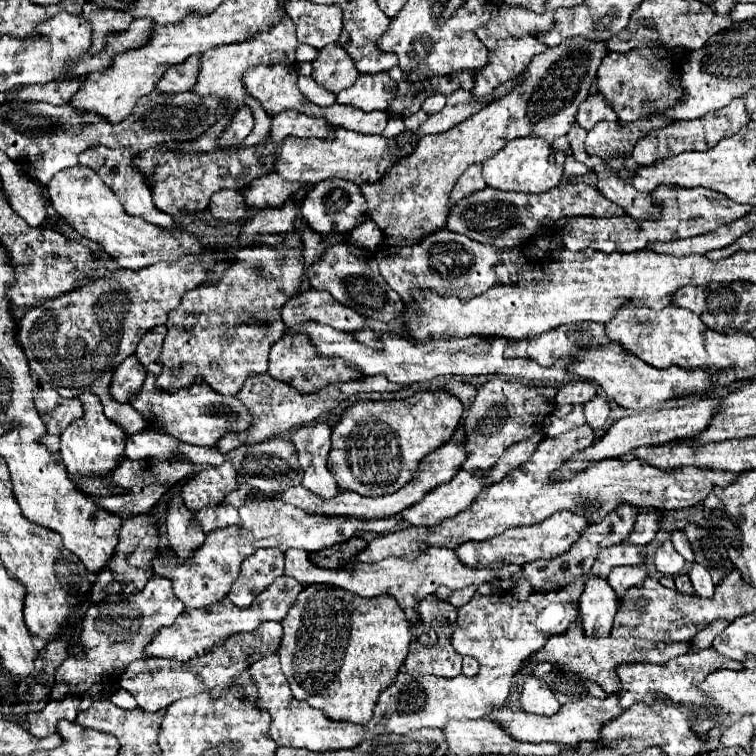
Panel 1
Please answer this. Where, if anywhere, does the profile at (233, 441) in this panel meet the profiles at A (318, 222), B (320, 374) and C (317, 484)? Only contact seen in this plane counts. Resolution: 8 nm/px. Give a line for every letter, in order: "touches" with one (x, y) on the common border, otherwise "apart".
A: apart
B: touches (311, 392)
C: touches (303, 425)

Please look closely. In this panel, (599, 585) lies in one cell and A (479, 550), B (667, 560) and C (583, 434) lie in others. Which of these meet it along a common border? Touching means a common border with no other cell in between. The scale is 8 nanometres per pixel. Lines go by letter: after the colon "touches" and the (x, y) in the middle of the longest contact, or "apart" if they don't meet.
A: apart
B: apart
C: apart

